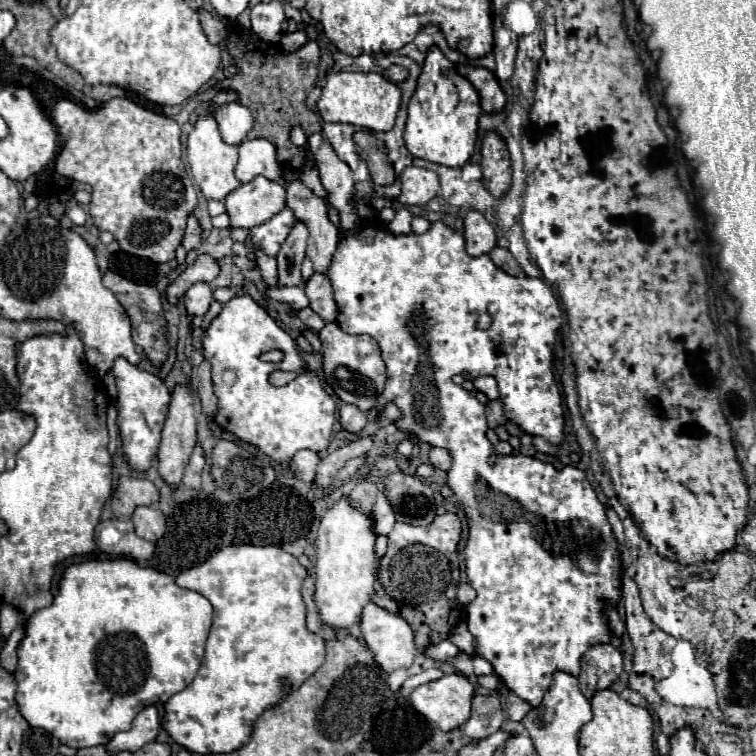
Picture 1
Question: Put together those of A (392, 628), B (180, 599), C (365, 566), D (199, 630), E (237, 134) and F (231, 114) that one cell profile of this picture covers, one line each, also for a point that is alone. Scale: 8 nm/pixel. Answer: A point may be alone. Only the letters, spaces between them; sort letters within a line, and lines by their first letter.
A
B D
C
E F

